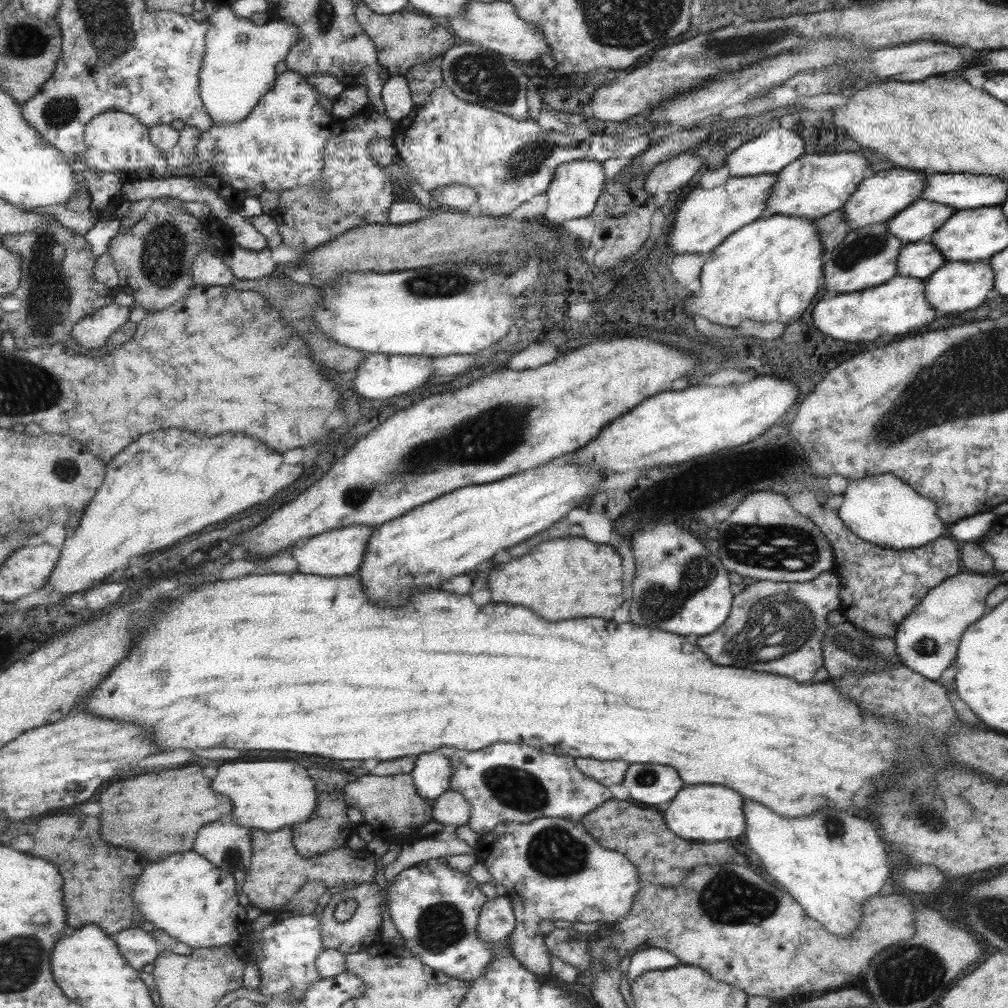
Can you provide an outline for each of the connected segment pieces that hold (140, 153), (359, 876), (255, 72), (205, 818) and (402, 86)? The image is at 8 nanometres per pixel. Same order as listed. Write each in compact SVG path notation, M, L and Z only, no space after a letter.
M109 111L95 116L87 125L85 138L89 146L85 152L87 162L100 171L119 175L123 184L155 180L166 171L165 158L150 142L149 128L130 113Z
M283 827L278 831L267 832L251 829L252 859L245 870L245 880L240 892L247 895L250 906L258 908L262 913L280 911L283 906L310 881L322 882L326 888L339 887L350 882L373 883L375 857L366 849L350 849L340 846L306 858L299 856L294 848L292 827Z
M217 6L217 10L206 17L205 21L210 24L210 28L206 32L206 52L202 55L203 63L199 69L202 103L214 124L239 122L245 119L257 106L258 100L273 88L275 66L286 59L288 51L298 42L298 30L294 24L283 19L257 25L249 19L237 18L229 7L221 6Z
M187 766L135 776L111 786L101 796L103 838L111 844L127 846L147 860L163 860L163 856L191 850L197 830L203 824L215 822L231 812L231 802L225 796L215 794L209 788L209 782L211 780L201 774L199 766Z
M389 75L381 90L381 102L384 115L394 122L410 114L414 108L414 99L405 76Z

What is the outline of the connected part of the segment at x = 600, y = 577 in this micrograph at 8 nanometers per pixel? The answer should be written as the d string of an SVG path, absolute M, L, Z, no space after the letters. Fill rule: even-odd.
M583 536L555 538L541 542L529 554L493 567L487 575L489 603L522 605L539 612L543 620L597 617L609 620L613 610L623 602L621 560L613 548L587 542Z

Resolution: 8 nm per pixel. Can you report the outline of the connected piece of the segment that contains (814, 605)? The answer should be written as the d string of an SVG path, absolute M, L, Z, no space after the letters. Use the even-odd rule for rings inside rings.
M831 569L803 582L754 582L734 596L727 624L723 623L710 635L698 637L696 644L719 666L739 666L755 672L765 670L800 683L811 683L824 660L827 614L839 606L839 580Z

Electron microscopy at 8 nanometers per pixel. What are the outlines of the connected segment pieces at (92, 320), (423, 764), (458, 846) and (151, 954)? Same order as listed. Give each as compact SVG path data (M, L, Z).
M109 304L78 322L74 326L73 339L83 348L89 348L92 354L98 354L101 348L107 347L109 338L118 335L129 312L130 308L125 306Z
M435 751L416 755L410 776L419 796L426 801L438 799L450 791L451 762Z
M455 828L441 830L434 835L424 837L416 842L401 844L397 857L383 869L385 887L389 888L393 879L406 868L411 868L419 862L433 858L450 857L454 854L476 855L476 849L465 844L455 832Z
M141 927L129 928L114 935L127 964L137 971L138 976L147 980L147 988L156 988L151 972L144 971L146 965L151 965L155 957L162 951L162 946L151 936L151 932Z

